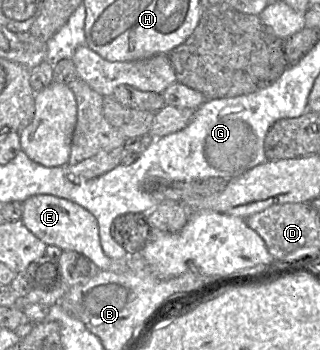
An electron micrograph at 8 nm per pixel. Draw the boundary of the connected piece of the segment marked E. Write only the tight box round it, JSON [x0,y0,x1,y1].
[22,195,128,273]

